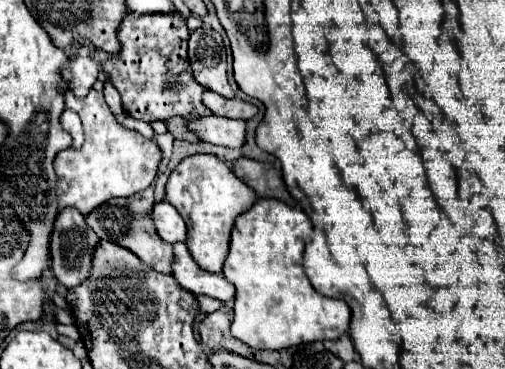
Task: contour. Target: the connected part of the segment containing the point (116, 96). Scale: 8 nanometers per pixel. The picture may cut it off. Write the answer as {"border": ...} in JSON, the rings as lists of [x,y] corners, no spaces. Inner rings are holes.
{"border":[[[106,79],[106,83],[104,83],[104,97],[106,97],[108,107],[110,107],[114,113],[124,113],[122,101],[120,101],[120,93],[118,93],[118,89],[110,83],[110,79]]]}

